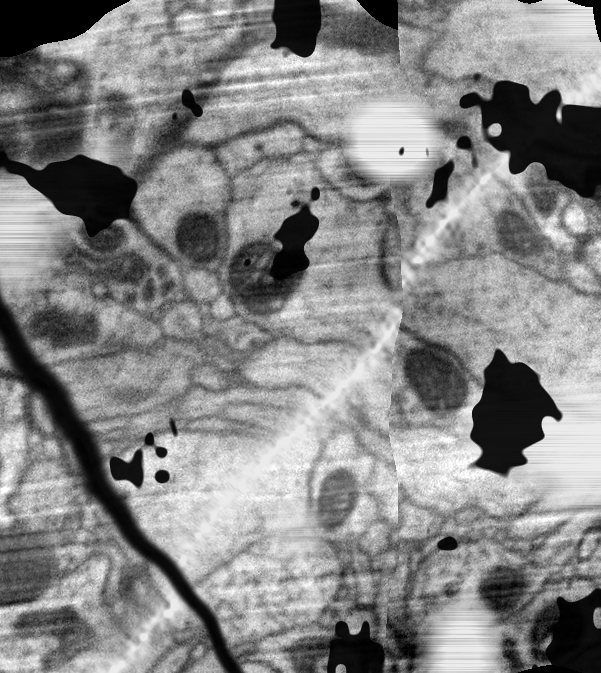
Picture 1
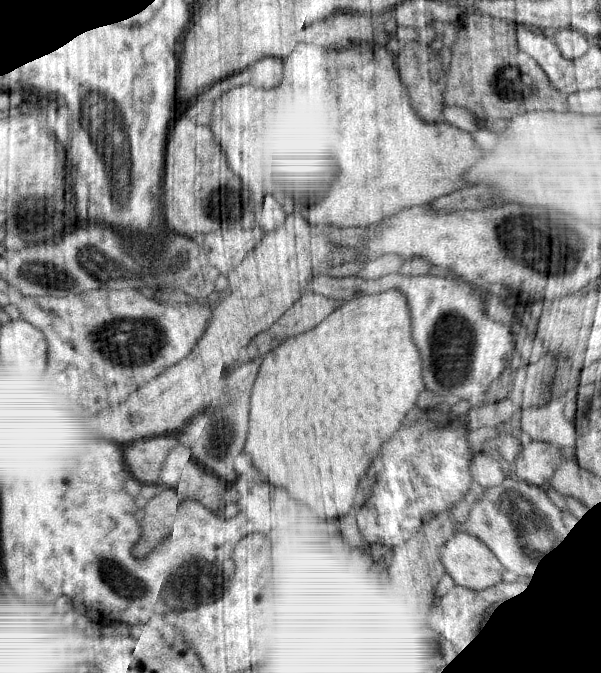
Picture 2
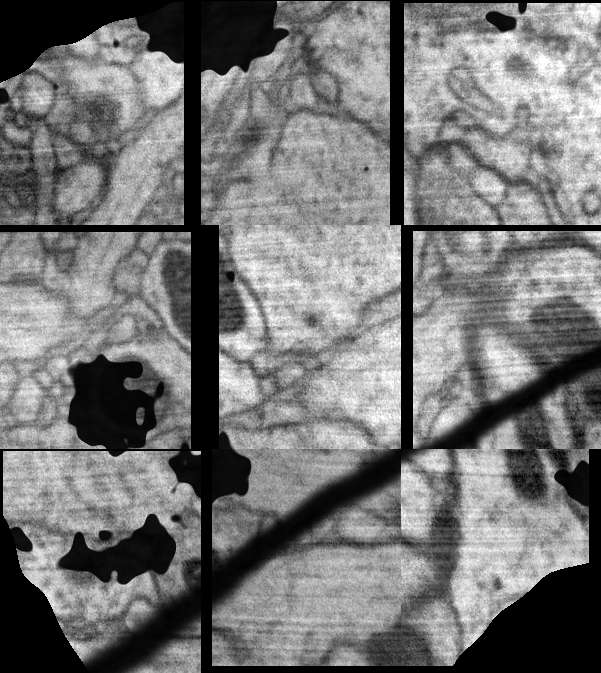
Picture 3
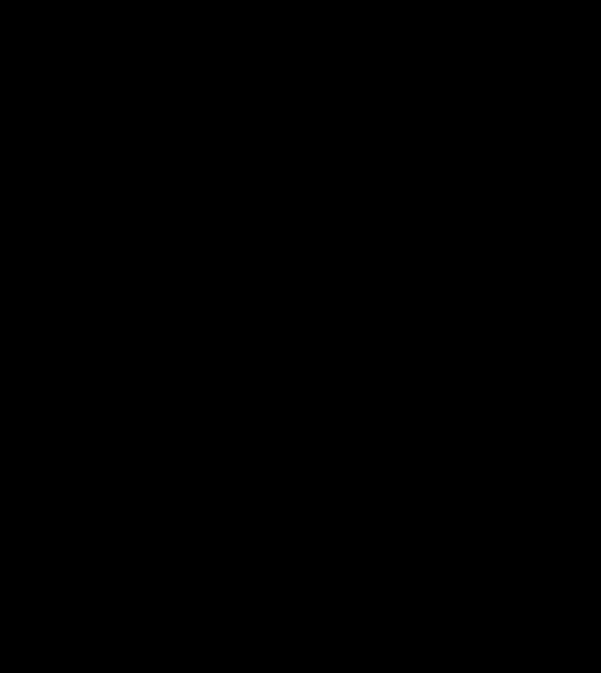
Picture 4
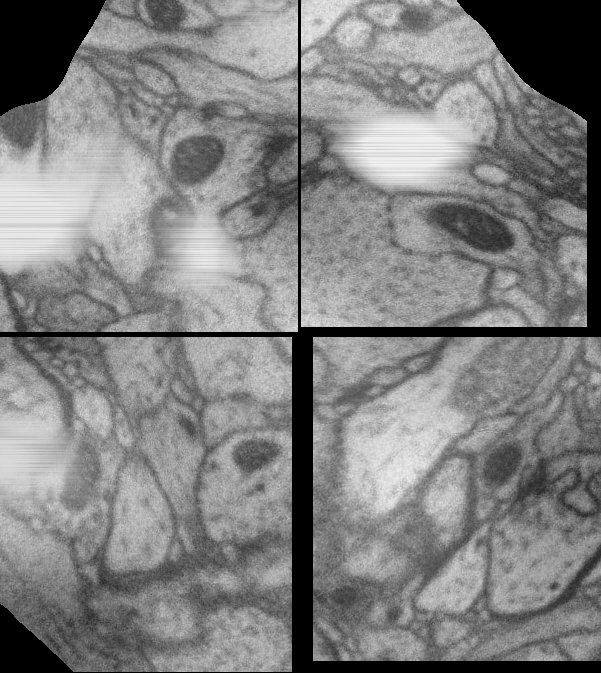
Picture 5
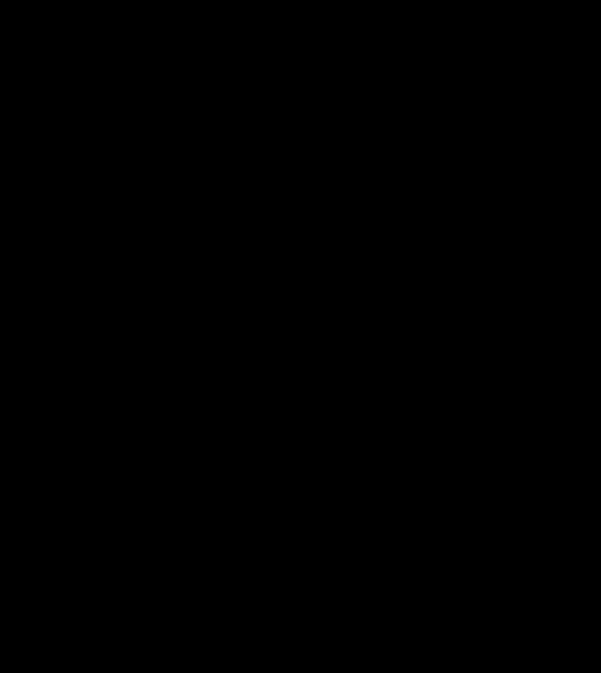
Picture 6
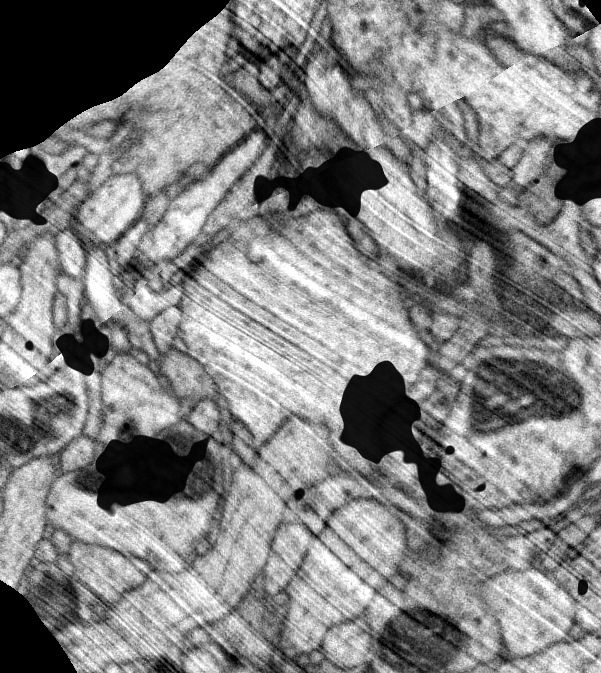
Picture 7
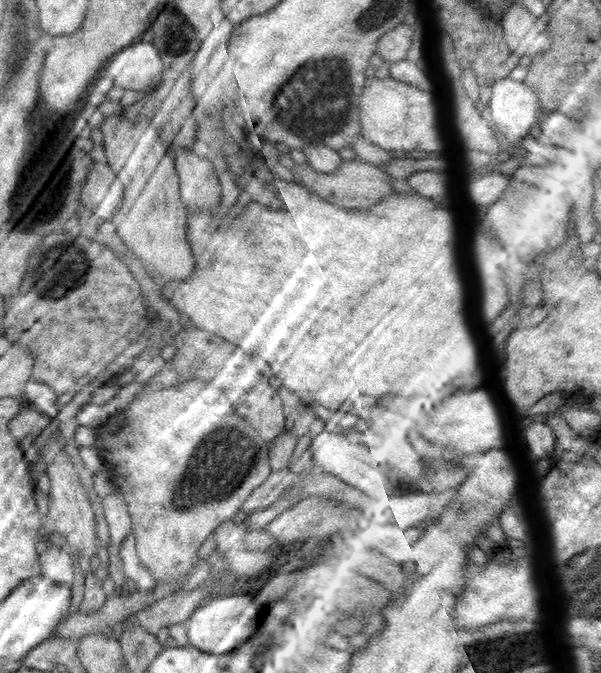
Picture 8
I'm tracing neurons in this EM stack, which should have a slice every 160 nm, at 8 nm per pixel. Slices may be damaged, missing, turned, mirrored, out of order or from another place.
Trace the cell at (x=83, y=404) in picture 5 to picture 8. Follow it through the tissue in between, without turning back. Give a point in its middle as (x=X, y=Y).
(x=100, y=191)

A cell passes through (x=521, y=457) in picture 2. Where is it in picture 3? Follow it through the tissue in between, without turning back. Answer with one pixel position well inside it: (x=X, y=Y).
(x=75, y=188)

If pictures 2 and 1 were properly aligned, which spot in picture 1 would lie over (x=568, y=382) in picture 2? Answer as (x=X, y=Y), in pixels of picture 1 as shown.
(x=434, y=520)

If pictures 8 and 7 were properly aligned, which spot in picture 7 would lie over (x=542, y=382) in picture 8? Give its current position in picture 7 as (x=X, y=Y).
(x=239, y=112)

